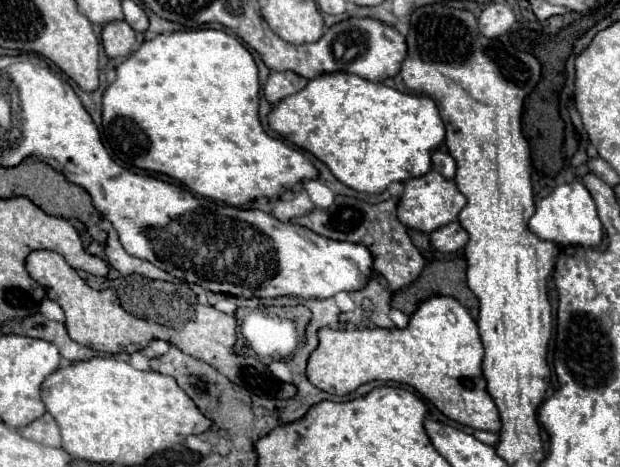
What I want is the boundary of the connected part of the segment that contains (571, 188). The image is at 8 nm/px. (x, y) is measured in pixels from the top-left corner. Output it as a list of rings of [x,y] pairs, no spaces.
[[[580,180],[556,186],[550,196],[538,200],[536,202],[536,214],[530,218],[528,226],[538,238],[550,240],[550,242],[556,242],[562,246],[596,248],[596,246],[600,246],[602,236],[604,236],[600,218],[596,214],[594,200]]]

